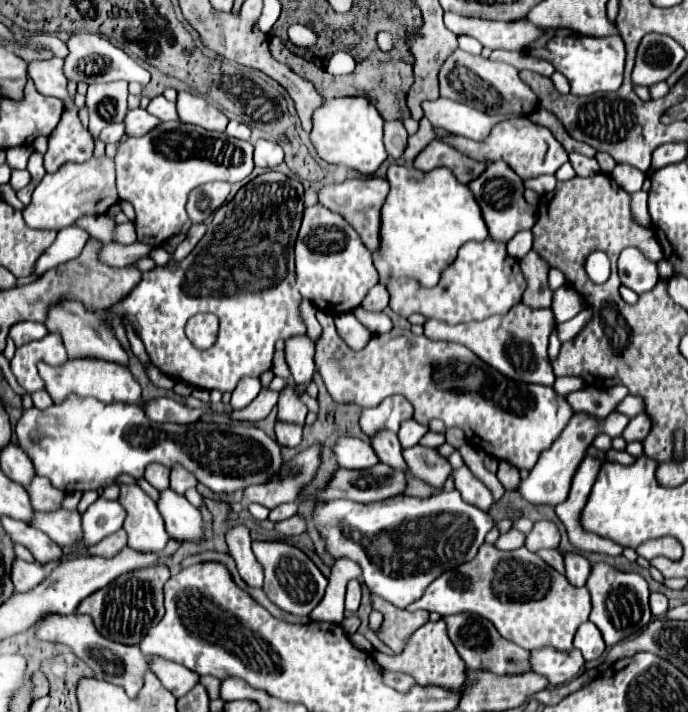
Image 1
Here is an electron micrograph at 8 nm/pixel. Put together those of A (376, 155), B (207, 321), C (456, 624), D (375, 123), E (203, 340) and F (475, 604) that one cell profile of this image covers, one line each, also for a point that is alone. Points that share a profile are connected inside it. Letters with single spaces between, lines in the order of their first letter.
A D
B E
C
F

